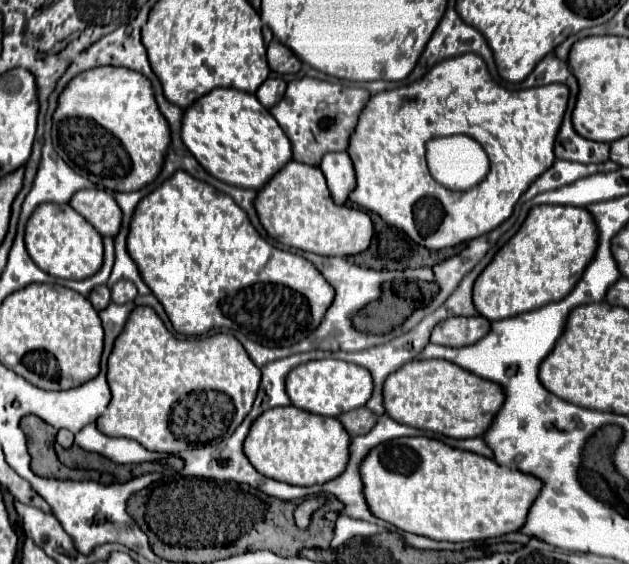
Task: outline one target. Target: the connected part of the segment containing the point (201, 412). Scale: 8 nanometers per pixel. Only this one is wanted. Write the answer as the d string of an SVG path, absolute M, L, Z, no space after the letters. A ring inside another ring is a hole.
M137 306L109 356L107 378L113 398L105 414L97 420L97 428L107 436L137 440L147 450L177 454L197 446L213 446L231 436L251 412L261 384L261 370L235 336L215 334L211 338L179 340L165 328L153 308Z

